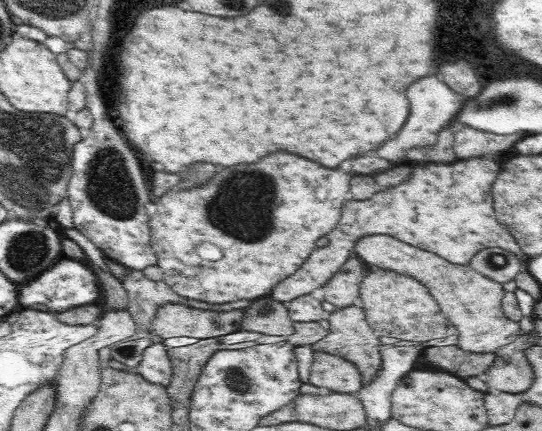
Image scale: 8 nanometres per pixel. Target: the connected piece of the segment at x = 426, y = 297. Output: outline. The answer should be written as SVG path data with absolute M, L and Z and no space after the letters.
M381 268L368 270L360 285L360 297L367 323L380 336L418 344L458 335L458 331L444 317L439 304L427 287L407 274L397 274Z

